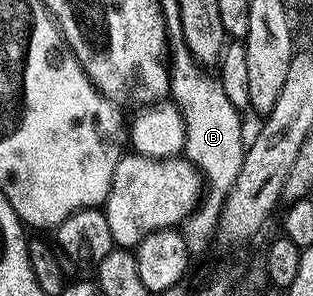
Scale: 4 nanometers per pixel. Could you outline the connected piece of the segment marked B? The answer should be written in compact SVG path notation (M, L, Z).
M181 32L170 35L170 96L185 128L184 152L195 167L214 180L232 182L242 165L244 143L242 124L238 121L239 111L234 107L217 77L207 73L188 50Z

